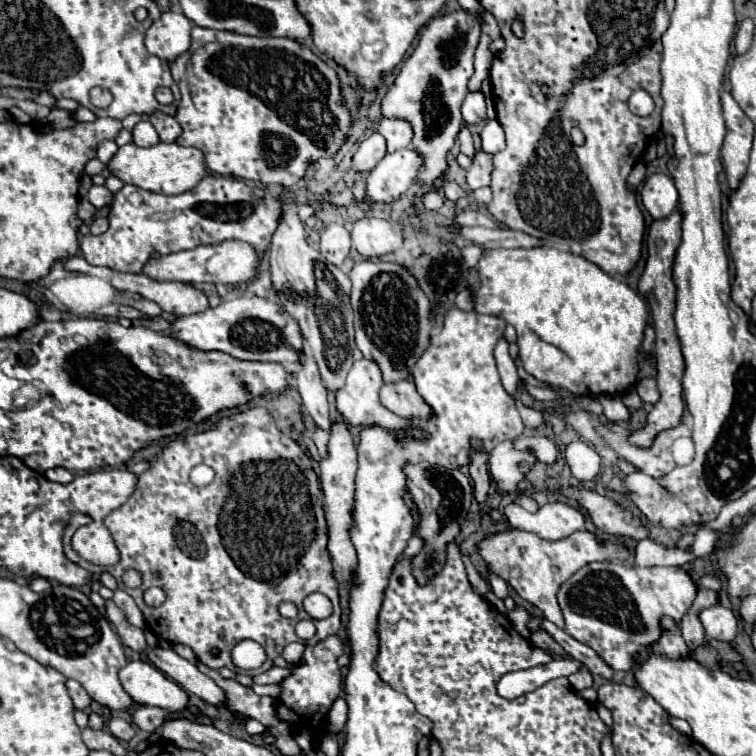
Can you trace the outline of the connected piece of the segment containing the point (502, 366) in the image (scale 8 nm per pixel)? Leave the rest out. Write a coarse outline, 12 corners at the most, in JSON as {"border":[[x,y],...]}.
{"border":[[506,338],[494,348],[502,386],[508,394],[518,390],[518,372],[508,354]]}

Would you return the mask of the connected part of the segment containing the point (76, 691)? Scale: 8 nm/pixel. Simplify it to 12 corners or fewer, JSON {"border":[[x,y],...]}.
{"border":[[68,680],[68,692],[76,710],[90,706],[92,698],[76,682]]}

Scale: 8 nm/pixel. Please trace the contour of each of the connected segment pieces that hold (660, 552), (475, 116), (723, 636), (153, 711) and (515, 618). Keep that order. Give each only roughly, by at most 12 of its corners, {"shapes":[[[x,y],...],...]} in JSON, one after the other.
{"shapes":[[[642,540],[634,552],[636,566],[680,566],[692,554]],[[468,92],[462,118],[468,126],[486,120],[482,92]],[[720,604],[700,612],[706,640],[734,640],[730,608]],[[136,706],[132,720],[140,730],[154,732],[170,714],[162,708]],[[516,606],[508,618],[516,632],[530,640],[526,622],[530,620],[524,608]]]}

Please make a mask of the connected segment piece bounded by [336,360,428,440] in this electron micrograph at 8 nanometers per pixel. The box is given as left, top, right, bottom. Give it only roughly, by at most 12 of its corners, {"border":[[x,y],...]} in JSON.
{"border":[[358,360],[336,392],[338,418],[394,436],[428,434],[378,400],[376,362]]}

